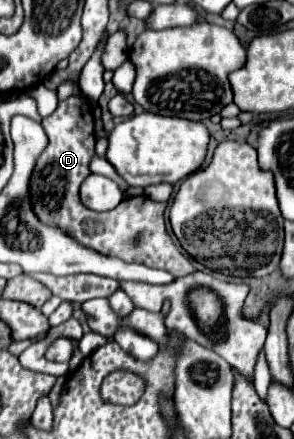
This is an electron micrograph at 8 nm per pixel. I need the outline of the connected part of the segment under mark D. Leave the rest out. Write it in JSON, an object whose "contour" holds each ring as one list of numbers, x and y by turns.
{"contour":[[72,94,58,104,54,114,42,120,48,134,48,146,36,162,32,174,30,194,34,198,34,210,46,224,62,226,80,244,94,248,106,256,120,258,124,262,144,264,148,268,160,268,174,276,194,272,194,266,174,246,164,220,166,202,154,202,148,196,130,196,108,212,88,210,80,202,80,184,90,174,90,162,96,154,94,144,94,114,92,106,84,100,84,94]]}

